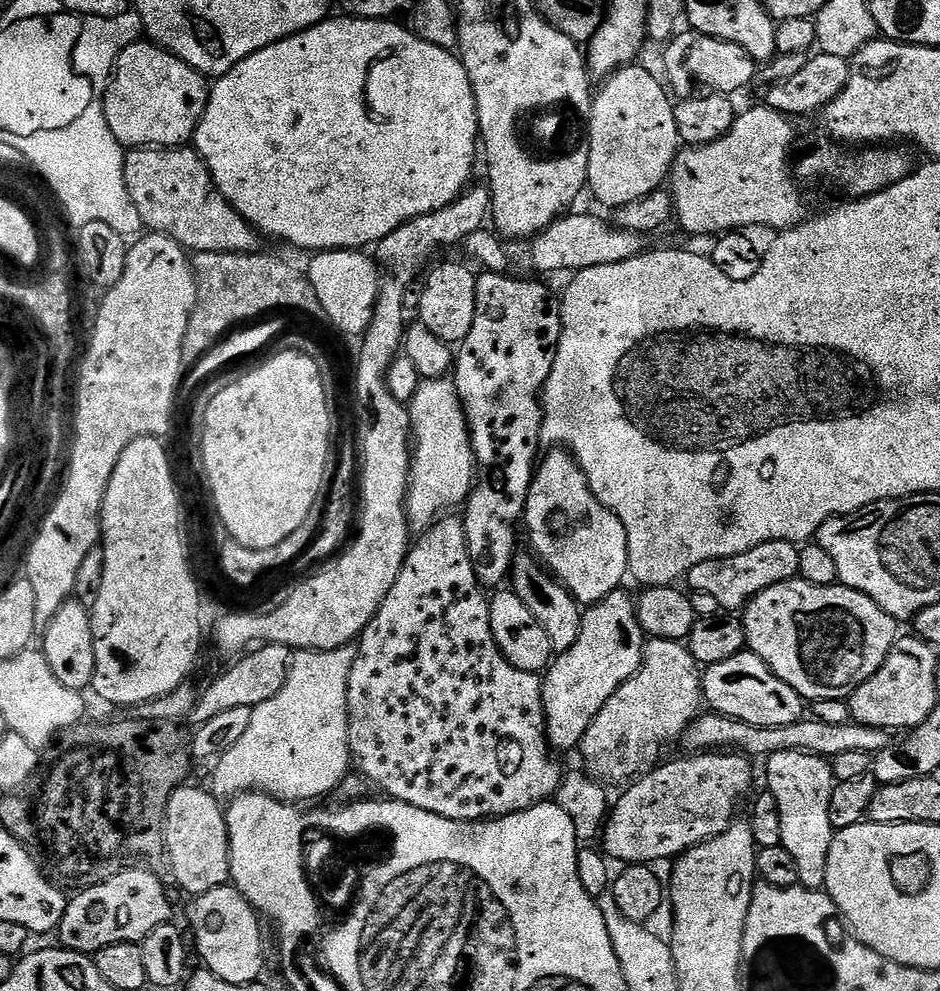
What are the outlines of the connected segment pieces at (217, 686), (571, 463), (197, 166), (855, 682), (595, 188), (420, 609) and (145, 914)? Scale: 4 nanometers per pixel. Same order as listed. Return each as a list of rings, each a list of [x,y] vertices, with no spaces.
[[[260,644],[245,651],[233,668],[228,668],[205,692],[201,691],[196,697],[190,717],[193,725],[199,726],[210,722],[210,718],[218,718],[225,710],[235,708],[257,708],[262,702],[274,698],[282,686],[286,686],[288,666],[292,662],[293,653],[281,644]]]
[[[559,447],[543,453],[532,474],[532,485],[526,498],[526,506],[522,517],[524,528],[528,531],[528,540],[532,543],[531,551],[537,560],[564,585],[565,590],[577,600],[581,606],[597,604],[612,592],[621,587],[620,584],[629,575],[628,543],[626,542],[626,526],[616,517],[590,490],[586,474],[580,469],[580,463],[572,457],[572,453]]]
[[[195,147],[131,149],[124,157],[124,177],[130,202],[138,206],[138,214],[149,233],[168,236],[192,254],[249,253],[261,247],[260,233],[225,202]]]
[[[799,578],[778,582],[778,586],[770,586],[770,590],[762,590],[762,594],[758,594],[749,604],[744,605],[742,623],[744,625],[744,639],[747,651],[753,652],[758,658],[762,658],[762,662],[766,662],[766,666],[770,666],[770,670],[774,674],[778,674],[778,678],[782,678],[782,682],[786,682],[786,686],[794,689],[806,702],[824,699],[847,701],[852,691],[858,686],[862,686],[862,682],[866,682],[871,678],[882,666],[882,662],[886,662],[886,658],[892,653],[892,649],[898,639],[898,631],[896,632],[896,628],[898,628],[897,621],[884,613],[869,596],[853,588],[847,588],[845,584],[839,582],[830,586],[814,586],[810,582]]]
[[[636,67],[621,68],[599,85],[600,92],[598,88],[592,102],[592,119],[588,121],[590,162],[587,191],[593,192],[597,202],[605,204],[609,210],[638,202],[638,198],[657,191],[663,185],[660,183],[669,179],[672,163],[682,148],[678,126],[674,122],[674,104],[668,101],[665,85],[661,81],[660,85],[646,69]]]
[[[444,514],[429,528],[423,529],[408,549],[398,578],[390,586],[390,594],[374,614],[366,630],[360,635],[354,666],[348,683],[348,745],[359,775],[369,785],[377,784],[385,797],[401,800],[409,808],[426,810],[432,816],[441,816],[449,822],[488,822],[497,816],[515,816],[522,810],[551,801],[560,786],[562,769],[555,760],[554,749],[548,742],[544,725],[543,679],[537,673],[518,670],[502,654],[490,626],[490,600],[486,589],[476,576],[466,546],[464,522],[459,515]]]
[[[128,866],[109,880],[93,883],[93,888],[74,895],[58,929],[59,943],[69,952],[94,954],[111,944],[140,944],[158,926],[169,923],[172,904],[155,871],[144,866]]]

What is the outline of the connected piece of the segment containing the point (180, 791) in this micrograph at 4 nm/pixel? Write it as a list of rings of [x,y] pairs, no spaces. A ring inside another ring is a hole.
[[[176,788],[171,795],[167,806],[164,823],[165,853],[167,868],[172,870],[176,884],[184,892],[189,892],[189,897],[195,898],[206,894],[215,888],[225,887],[232,879],[232,839],[228,836],[228,817],[226,808],[221,801],[212,795],[211,791],[200,788]]]

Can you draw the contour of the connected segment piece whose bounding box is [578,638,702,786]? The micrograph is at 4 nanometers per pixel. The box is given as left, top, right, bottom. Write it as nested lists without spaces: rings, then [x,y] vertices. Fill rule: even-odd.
[[[649,639],[644,646],[644,661],[630,679],[598,710],[594,722],[590,722],[590,730],[582,738],[578,749],[579,755],[584,755],[587,771],[596,780],[605,785],[627,785],[641,777],[645,772],[661,763],[660,751],[671,740],[679,741],[689,724],[696,719],[702,708],[702,672],[692,657],[692,652],[679,640]]]

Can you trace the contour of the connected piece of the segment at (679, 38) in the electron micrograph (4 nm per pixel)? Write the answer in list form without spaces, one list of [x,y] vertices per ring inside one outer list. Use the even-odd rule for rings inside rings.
[[[681,31],[667,42],[664,49],[664,72],[668,75],[666,84],[680,98],[691,97],[695,84],[705,84],[708,87],[705,89],[716,94],[733,94],[739,88],[746,87],[751,80],[755,81],[758,76],[757,61],[752,60],[750,54],[742,50],[742,46],[734,46],[725,40],[715,40],[700,32]]]

